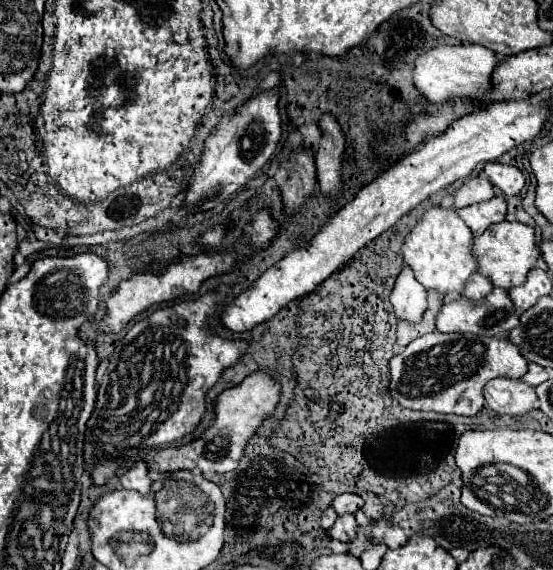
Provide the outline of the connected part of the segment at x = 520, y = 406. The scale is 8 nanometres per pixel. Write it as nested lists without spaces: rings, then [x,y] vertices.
[[[492,379],[484,387],[486,407],[500,415],[526,415],[534,409],[536,391],[518,379]]]

